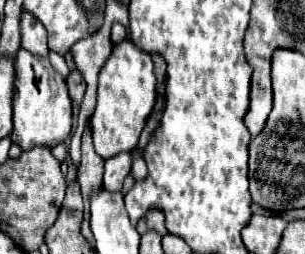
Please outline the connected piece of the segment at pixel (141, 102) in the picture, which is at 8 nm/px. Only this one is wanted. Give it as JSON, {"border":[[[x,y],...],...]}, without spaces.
{"border":[[[123,39],[121,43],[113,45],[113,51],[99,73],[99,89],[93,117],[91,117],[91,133],[95,151],[109,159],[121,151],[131,151],[139,135],[145,127],[145,119],[153,111],[155,105],[155,73],[153,73],[153,59],[151,53],[139,49],[133,41]]]}

